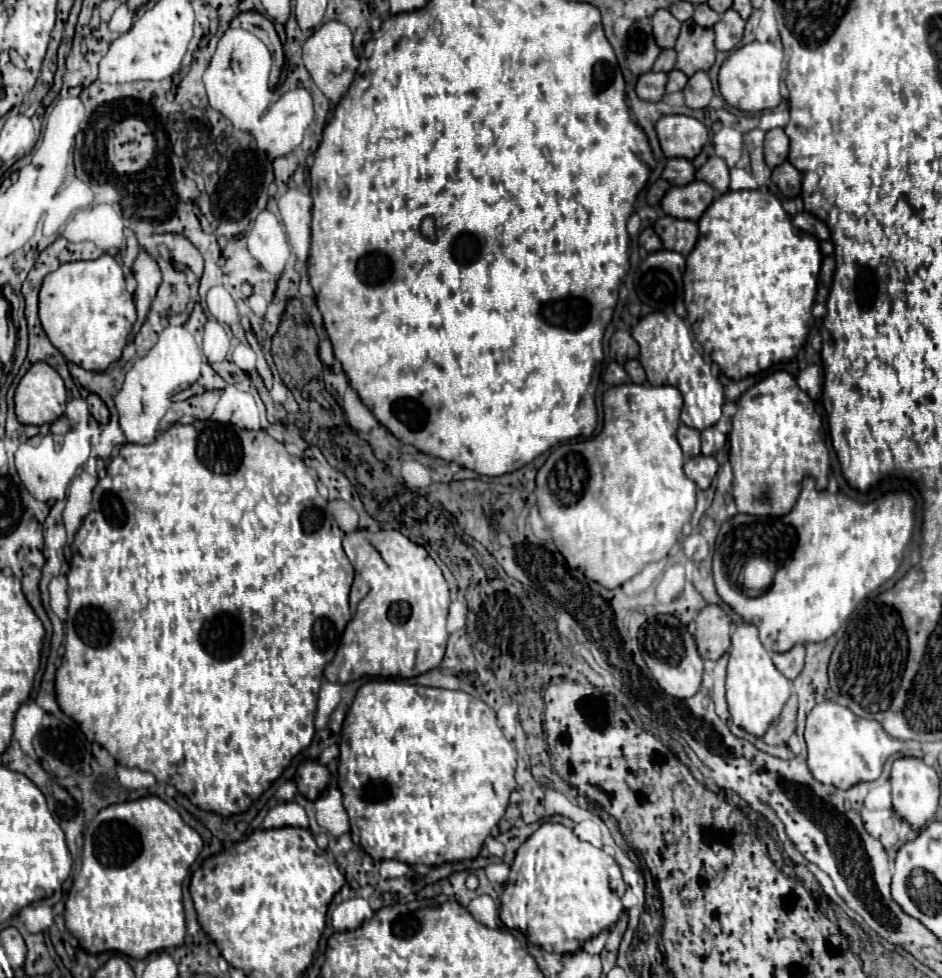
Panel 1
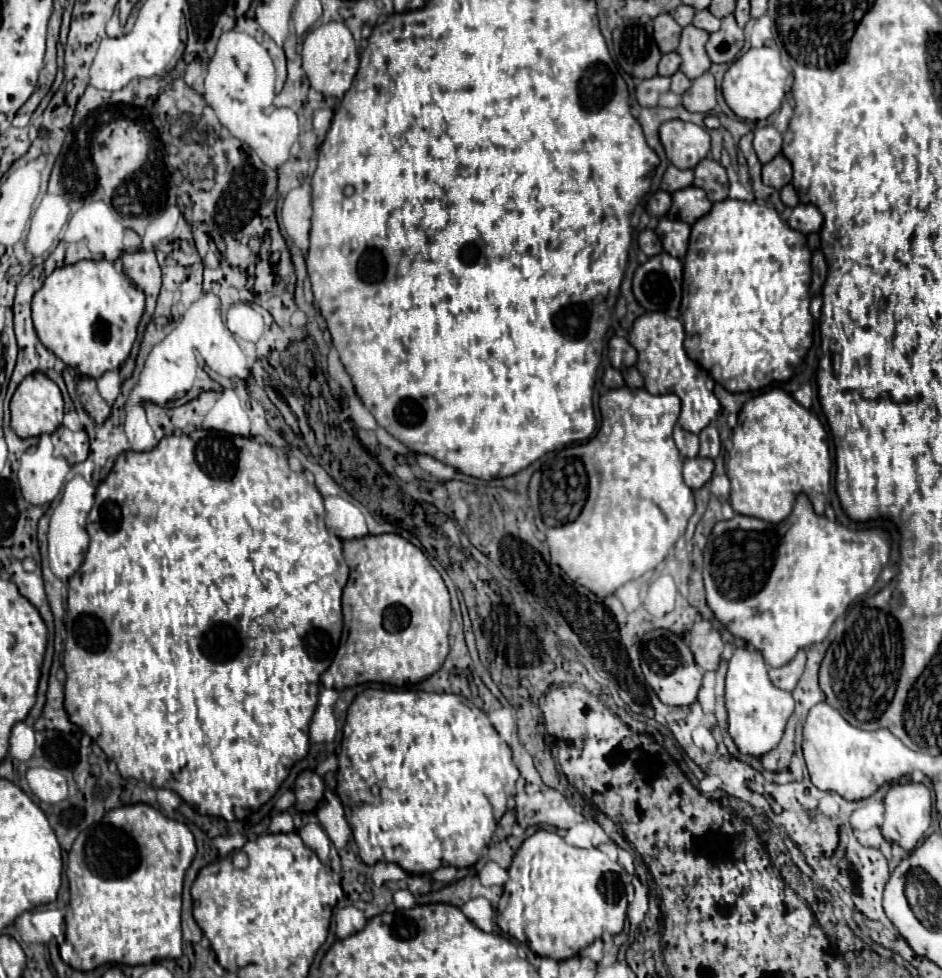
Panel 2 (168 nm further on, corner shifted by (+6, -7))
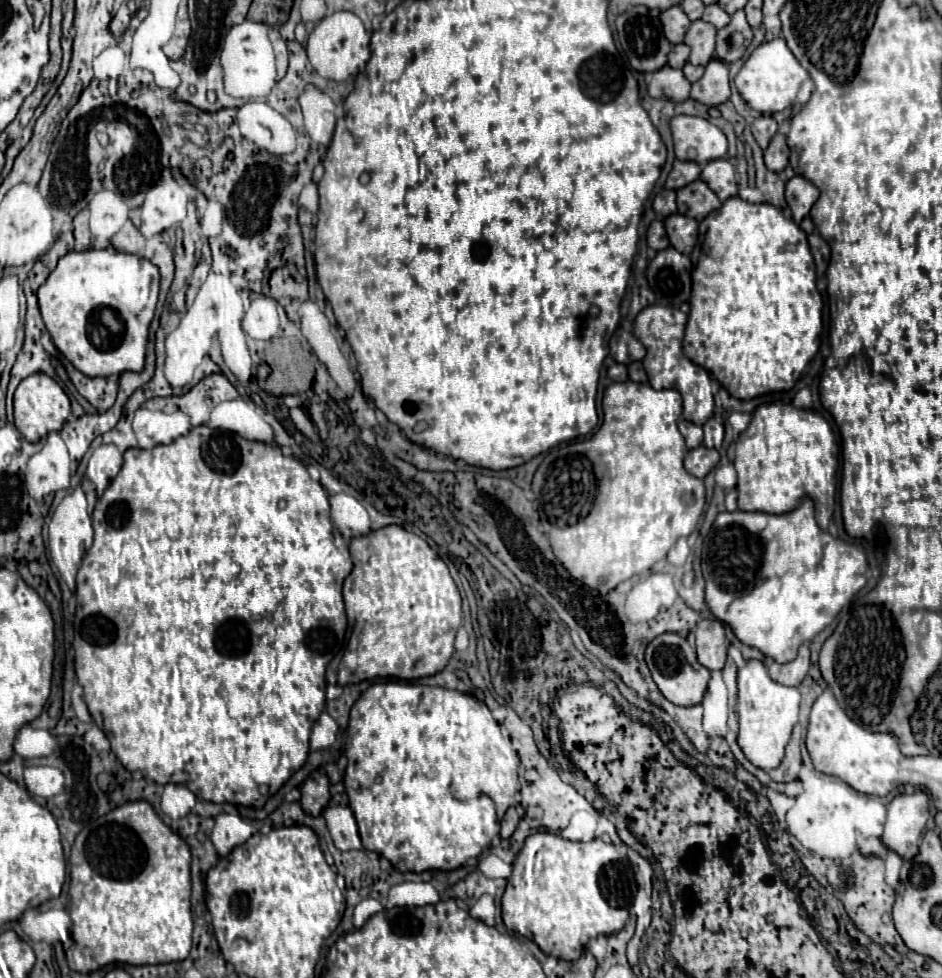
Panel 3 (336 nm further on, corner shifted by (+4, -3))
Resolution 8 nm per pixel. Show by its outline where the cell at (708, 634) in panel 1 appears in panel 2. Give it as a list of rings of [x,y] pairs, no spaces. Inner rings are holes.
[[[697,620],[695,626],[691,628],[691,652],[695,656],[697,666],[707,672],[715,670],[721,662],[721,652],[723,652],[723,640],[717,628],[713,628],[711,622],[707,620]]]

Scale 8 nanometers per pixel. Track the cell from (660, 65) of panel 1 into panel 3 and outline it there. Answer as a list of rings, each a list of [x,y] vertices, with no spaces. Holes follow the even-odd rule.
[[[677,44],[677,46],[671,46],[671,52],[669,52],[669,56],[667,56],[667,64],[671,66],[671,68],[683,68],[683,64],[687,62],[687,58],[689,58],[689,48],[685,46],[685,44]]]

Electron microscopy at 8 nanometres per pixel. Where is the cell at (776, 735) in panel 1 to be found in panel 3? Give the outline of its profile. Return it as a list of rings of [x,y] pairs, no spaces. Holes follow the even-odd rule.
[[[795,726],[793,736],[785,748],[785,756],[781,760],[781,764],[773,770],[769,770],[769,776],[775,782],[791,782],[797,778],[799,768],[801,768],[801,752],[799,752],[799,744],[801,744],[801,726]]]

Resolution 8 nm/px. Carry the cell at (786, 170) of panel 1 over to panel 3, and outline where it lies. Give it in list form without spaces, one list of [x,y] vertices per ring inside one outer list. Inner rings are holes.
[[[775,134],[769,148],[765,150],[765,164],[771,172],[783,172],[789,166],[789,146],[783,134]]]

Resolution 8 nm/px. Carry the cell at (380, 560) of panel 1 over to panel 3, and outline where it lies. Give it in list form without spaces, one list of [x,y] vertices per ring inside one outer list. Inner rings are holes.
[[[393,524],[351,540],[349,552],[353,572],[343,584],[348,620],[345,634],[347,650],[329,664],[327,682],[345,686],[371,678],[417,680],[441,672],[453,654],[455,634],[461,626],[461,596],[445,562],[423,538]]]

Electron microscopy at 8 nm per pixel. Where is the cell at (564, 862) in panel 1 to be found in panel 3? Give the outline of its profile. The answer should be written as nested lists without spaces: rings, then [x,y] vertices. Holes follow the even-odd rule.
[[[537,832],[525,840],[513,868],[517,876],[509,878],[501,900],[503,922],[509,930],[531,938],[545,954],[561,960],[577,960],[591,938],[619,932],[629,918],[629,906],[635,896],[635,876],[629,860],[621,856],[613,844],[605,844],[603,840],[571,842],[559,834]]]

